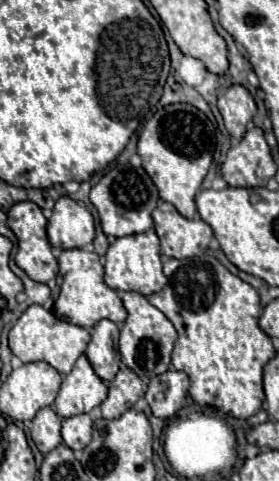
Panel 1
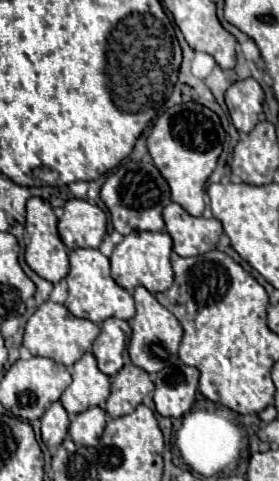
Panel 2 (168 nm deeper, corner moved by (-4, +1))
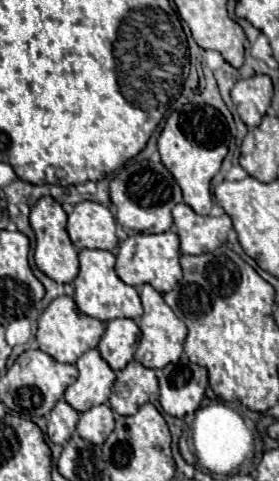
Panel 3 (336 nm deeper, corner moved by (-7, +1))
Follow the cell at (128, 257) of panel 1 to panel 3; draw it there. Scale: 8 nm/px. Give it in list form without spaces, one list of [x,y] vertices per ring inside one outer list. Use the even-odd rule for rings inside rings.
[[[165,231],[159,235],[145,235],[137,233],[119,245],[117,265],[115,271],[119,279],[127,285],[153,285],[159,293],[171,291],[181,279],[181,265],[179,265],[179,237],[175,231]]]

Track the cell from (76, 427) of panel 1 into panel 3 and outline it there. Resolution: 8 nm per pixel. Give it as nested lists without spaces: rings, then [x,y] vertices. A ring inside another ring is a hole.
[[[97,405],[89,411],[85,411],[77,423],[77,433],[95,445],[101,445],[113,431],[115,427],[115,417],[111,423],[113,411],[109,405]]]

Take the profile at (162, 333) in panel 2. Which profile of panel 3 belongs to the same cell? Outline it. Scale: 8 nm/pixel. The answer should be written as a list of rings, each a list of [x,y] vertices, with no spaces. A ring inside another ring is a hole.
[[[143,285],[139,289],[141,295],[141,303],[143,303],[143,317],[139,319],[139,329],[143,333],[139,349],[135,353],[135,359],[151,369],[163,369],[167,363],[175,363],[179,361],[181,353],[183,353],[183,341],[187,335],[187,327],[185,323],[171,311],[171,307],[163,301],[161,293],[157,293],[151,285]]]

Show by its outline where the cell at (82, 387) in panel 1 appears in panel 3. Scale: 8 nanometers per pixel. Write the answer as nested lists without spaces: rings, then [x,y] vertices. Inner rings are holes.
[[[89,349],[77,361],[79,377],[77,381],[65,391],[65,401],[79,413],[107,403],[111,395],[111,385],[115,381],[113,369],[107,361],[99,355],[97,349]]]

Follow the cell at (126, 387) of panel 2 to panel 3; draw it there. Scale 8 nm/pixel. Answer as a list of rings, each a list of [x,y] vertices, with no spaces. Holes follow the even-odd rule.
[[[131,361],[125,369],[117,371],[109,403],[111,409],[119,415],[135,415],[137,409],[157,391],[159,385],[155,371],[139,361]]]

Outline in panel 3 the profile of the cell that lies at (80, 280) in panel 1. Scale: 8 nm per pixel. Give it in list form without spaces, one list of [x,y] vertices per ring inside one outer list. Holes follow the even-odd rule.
[[[83,249],[79,253],[81,269],[75,279],[75,303],[77,307],[95,319],[109,321],[117,317],[129,317],[137,319],[143,315],[143,307],[139,301],[139,293],[135,287],[123,283],[117,273],[115,273],[115,255],[111,251],[93,251],[93,249]]]

